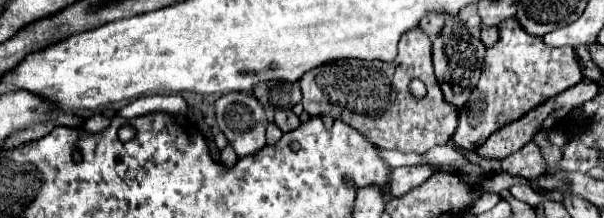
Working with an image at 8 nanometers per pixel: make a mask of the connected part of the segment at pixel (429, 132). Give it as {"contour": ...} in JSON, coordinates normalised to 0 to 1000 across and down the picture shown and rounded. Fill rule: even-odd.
{"contour":[[[689,128],[666,165],[666,183],[659,202],[659,257],[646,294],[599,284],[599,275],[563,275],[563,284],[536,294],[536,303],[517,321],[513,339],[507,330],[497,367],[497,404],[500,404],[500,440],[503,440],[500,450],[503,514],[510,514],[513,532],[543,523],[550,541],[563,541],[563,550],[576,560],[579,578],[586,578],[596,615],[603,615],[616,661],[639,679],[639,688],[702,706],[712,679],[719,679],[722,661],[742,651],[758,578],[758,505],[735,459],[732,413],[725,404],[725,376],[719,358],[712,220],[715,220],[712,174],[695,128]],[[685,358],[705,376],[705,440],[699,459],[679,459],[679,450],[672,459],[672,394],[679,394],[679,376]]]}

